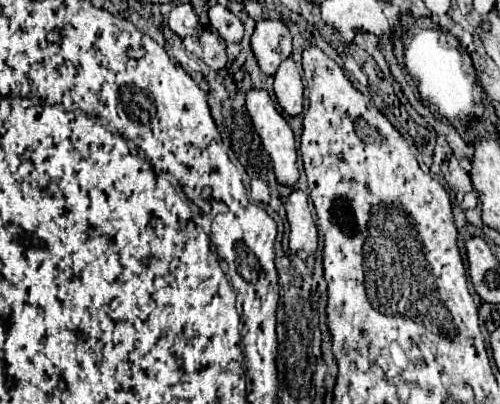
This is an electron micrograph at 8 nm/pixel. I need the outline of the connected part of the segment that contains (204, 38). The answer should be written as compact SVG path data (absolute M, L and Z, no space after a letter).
M206 30L202 36L200 36L200 46L202 46L202 60L214 68L214 70L222 70L226 66L226 46L224 46L224 40L216 34L216 32L210 32Z

